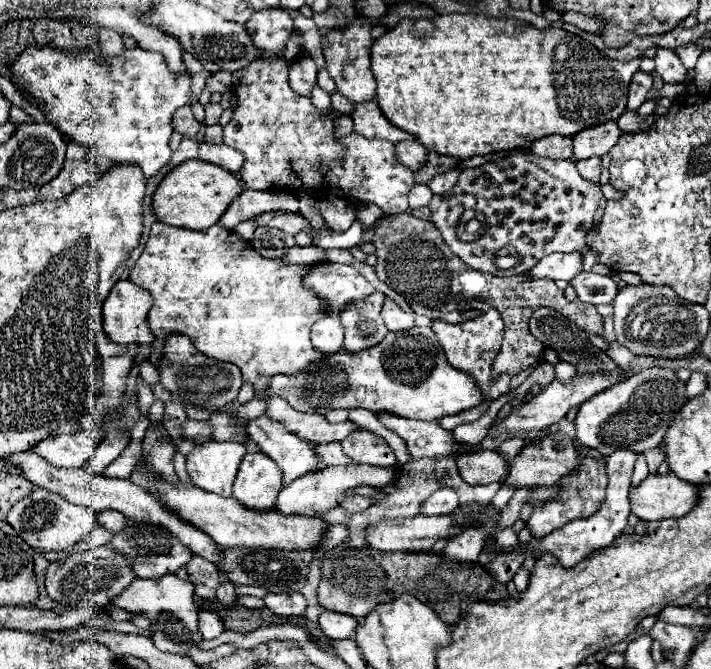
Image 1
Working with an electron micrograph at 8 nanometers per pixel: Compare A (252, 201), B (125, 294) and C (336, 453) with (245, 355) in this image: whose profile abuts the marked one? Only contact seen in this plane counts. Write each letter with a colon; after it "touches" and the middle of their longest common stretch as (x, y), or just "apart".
A: touches (224, 228)
B: touches (150, 306)
C: apart

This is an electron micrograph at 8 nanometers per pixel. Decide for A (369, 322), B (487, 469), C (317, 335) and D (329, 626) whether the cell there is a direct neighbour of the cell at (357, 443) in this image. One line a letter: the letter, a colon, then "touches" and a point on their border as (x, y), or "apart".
A: apart
B: apart
C: apart
D: apart

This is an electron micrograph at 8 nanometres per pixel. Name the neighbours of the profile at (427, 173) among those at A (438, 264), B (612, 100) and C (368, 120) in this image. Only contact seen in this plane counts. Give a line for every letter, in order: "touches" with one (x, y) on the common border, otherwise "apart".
A: apart
B: touches (444, 155)
C: apart

